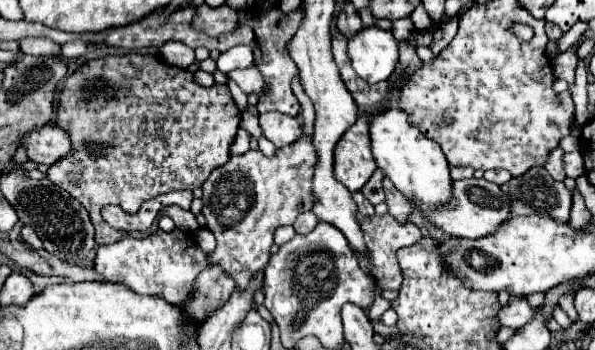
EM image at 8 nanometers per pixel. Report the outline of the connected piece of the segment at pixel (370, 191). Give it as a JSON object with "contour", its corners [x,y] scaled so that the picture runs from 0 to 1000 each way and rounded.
{"contour":[[[630,486],[630,497],[624,503],[624,514],[610,531],[610,554],[613,566],[624,577],[624,583],[637,583],[647,571],[647,554],[644,554],[644,537],[640,537],[640,514],[644,514],[644,491],[640,486]]]}

